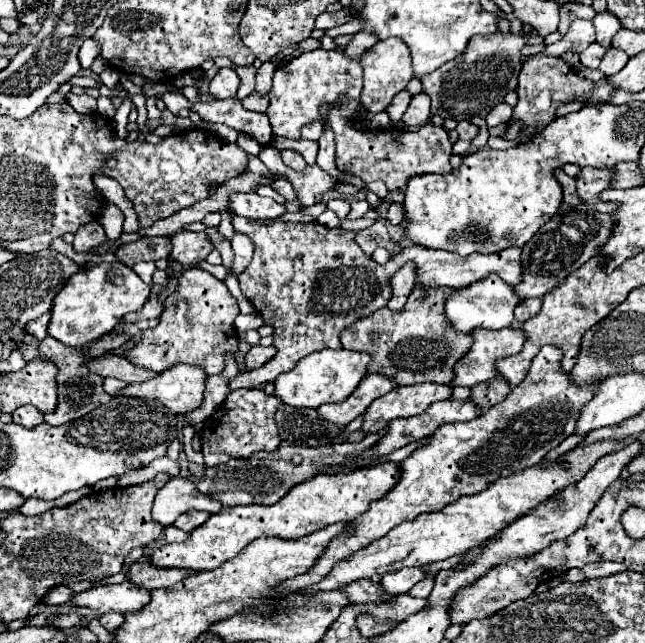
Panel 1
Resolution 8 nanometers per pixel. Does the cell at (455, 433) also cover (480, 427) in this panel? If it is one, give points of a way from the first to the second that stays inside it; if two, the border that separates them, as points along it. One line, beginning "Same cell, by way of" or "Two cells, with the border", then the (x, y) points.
Same cell, by way of (467, 428)

